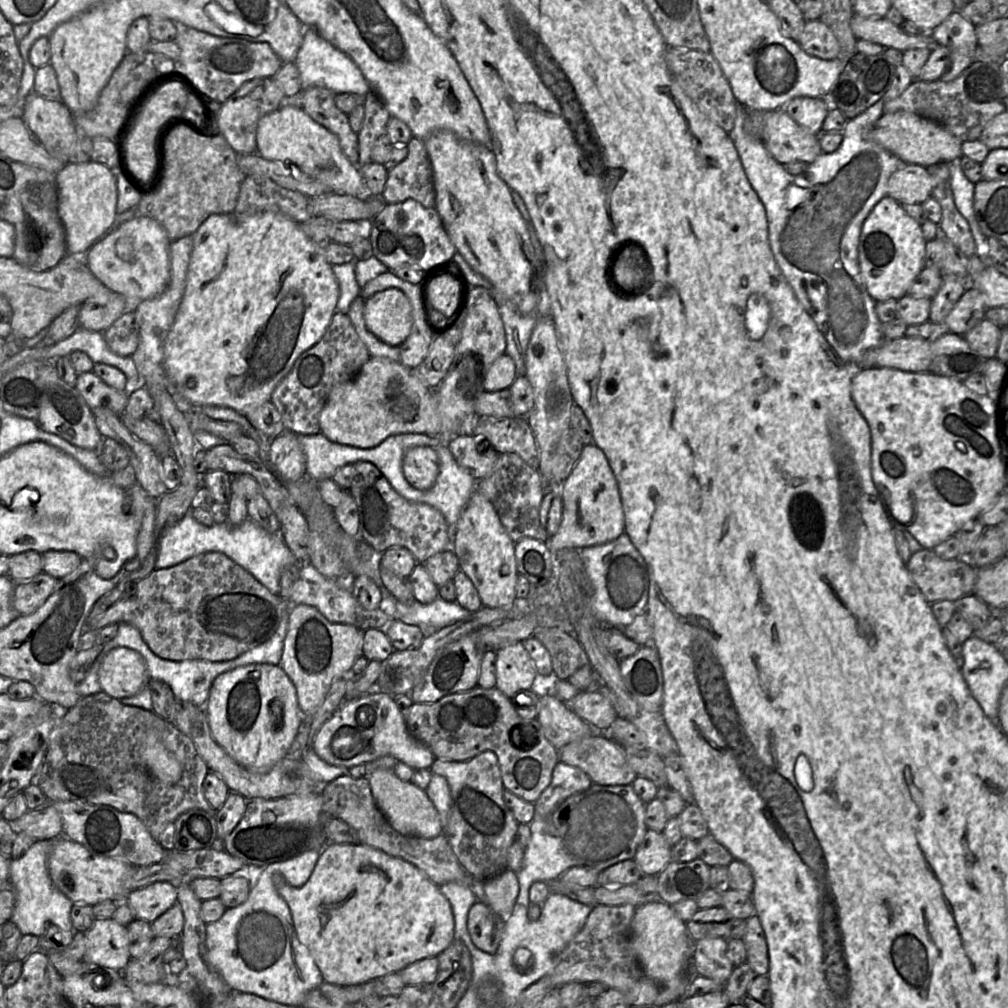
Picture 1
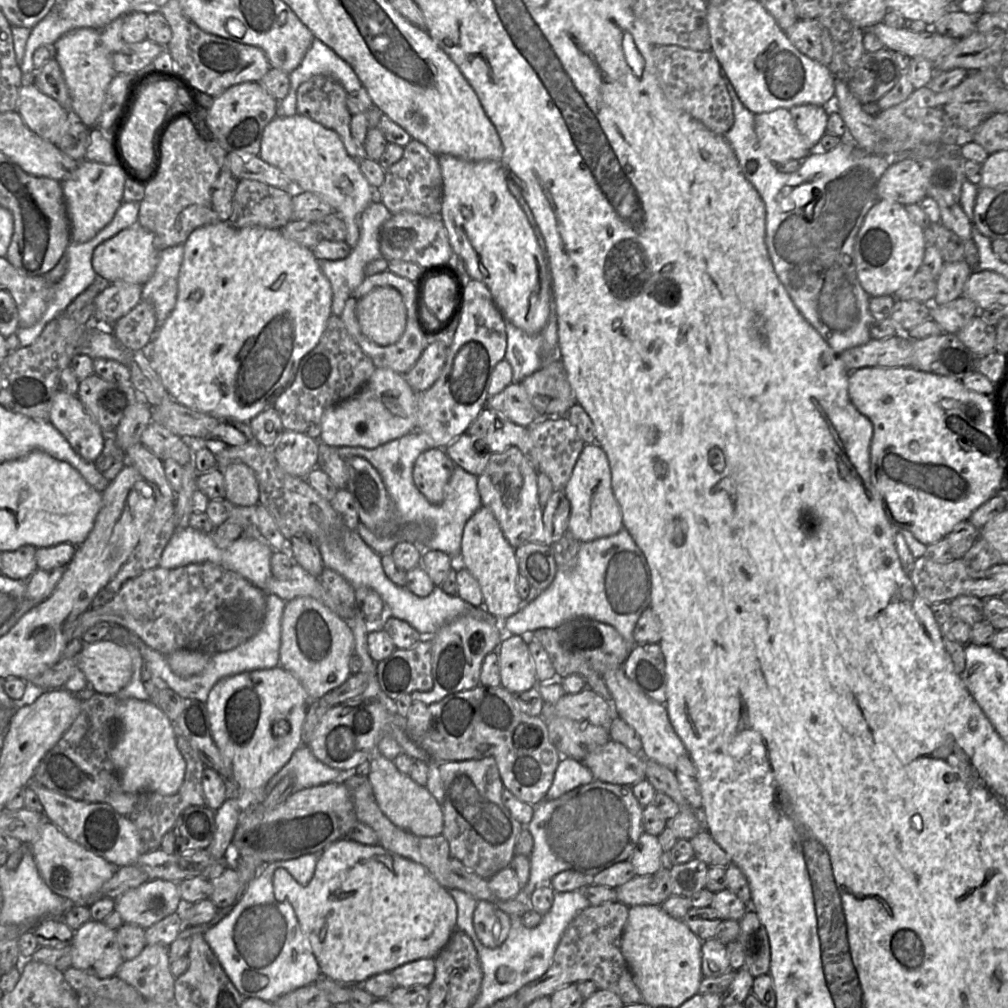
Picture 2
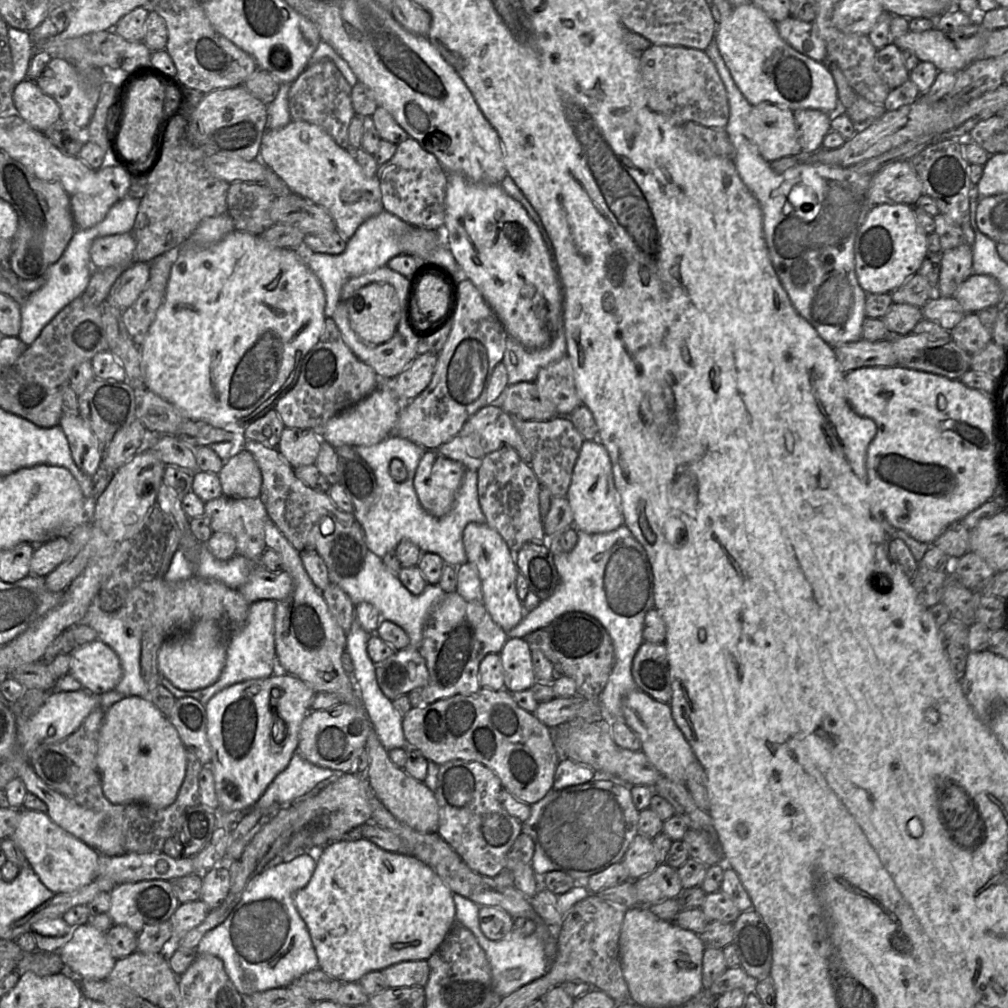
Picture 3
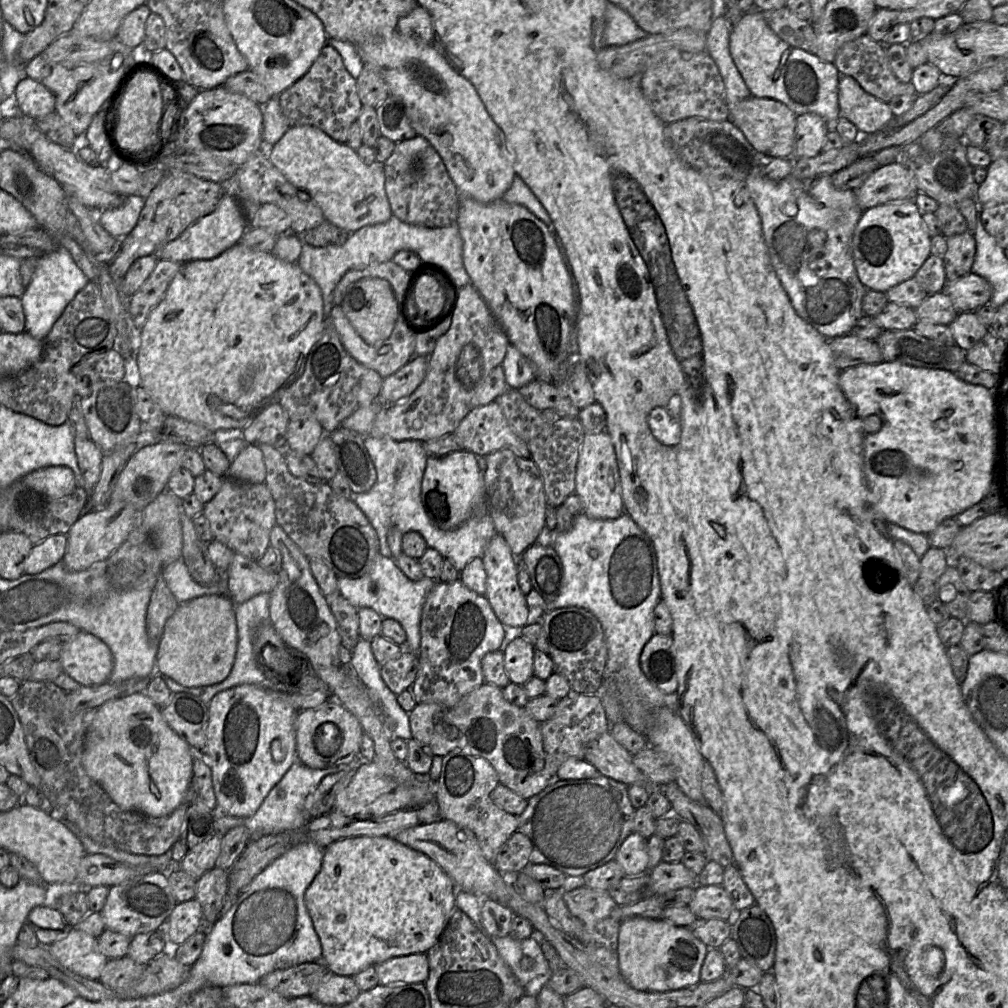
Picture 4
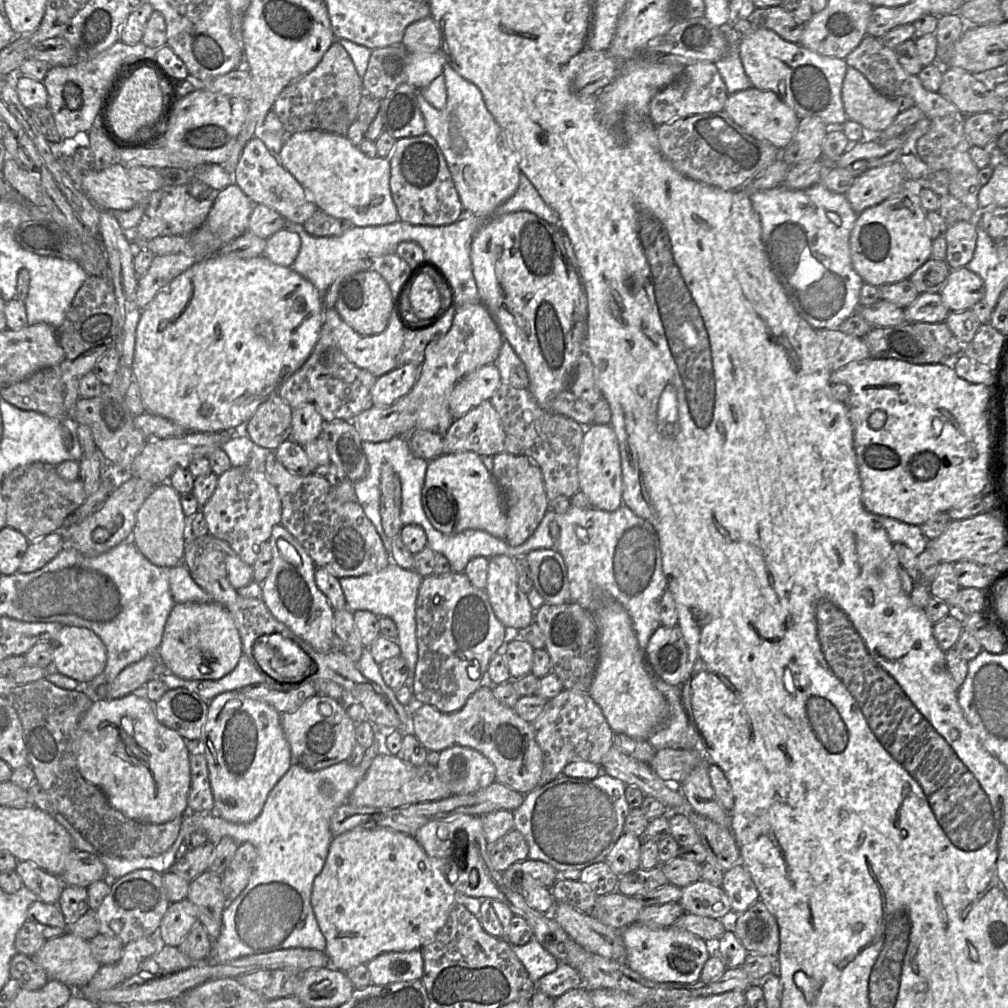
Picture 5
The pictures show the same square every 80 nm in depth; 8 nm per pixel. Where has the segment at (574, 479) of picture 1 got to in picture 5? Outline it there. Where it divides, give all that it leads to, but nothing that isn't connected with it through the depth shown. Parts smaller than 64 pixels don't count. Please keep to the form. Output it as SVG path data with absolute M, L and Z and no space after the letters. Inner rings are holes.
M591 424L585 427L578 459L579 490L589 498L592 507L615 511L622 504L622 466L619 446L614 429L610 424Z

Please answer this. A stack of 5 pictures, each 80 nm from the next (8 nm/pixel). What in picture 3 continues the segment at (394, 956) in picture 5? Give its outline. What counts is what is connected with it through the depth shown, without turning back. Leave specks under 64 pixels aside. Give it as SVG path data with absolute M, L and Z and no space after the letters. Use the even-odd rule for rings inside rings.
M425 959L402 961L382 970L388 988L403 986L424 987L429 978L429 964Z

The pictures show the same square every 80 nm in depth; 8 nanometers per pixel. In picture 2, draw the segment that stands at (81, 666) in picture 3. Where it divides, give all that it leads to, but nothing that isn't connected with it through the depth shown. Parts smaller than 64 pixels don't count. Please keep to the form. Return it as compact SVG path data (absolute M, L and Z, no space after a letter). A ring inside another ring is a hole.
M110 640L85 644L76 664L96 693L116 696L128 685L133 664L128 650Z

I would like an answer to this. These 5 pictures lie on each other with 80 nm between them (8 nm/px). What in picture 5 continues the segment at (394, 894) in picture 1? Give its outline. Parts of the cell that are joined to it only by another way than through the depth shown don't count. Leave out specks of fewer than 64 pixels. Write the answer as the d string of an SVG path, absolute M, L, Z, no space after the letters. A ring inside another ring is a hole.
M378 828L375 830L349 831L333 838L323 869L313 882L311 906L318 926L326 940L325 953L329 958L330 966L346 973L359 965L367 965L383 953L421 950L436 937L437 933L445 925L450 910L455 903L455 897L455 889L447 881L437 862L427 855L414 836L397 832L390 828Z

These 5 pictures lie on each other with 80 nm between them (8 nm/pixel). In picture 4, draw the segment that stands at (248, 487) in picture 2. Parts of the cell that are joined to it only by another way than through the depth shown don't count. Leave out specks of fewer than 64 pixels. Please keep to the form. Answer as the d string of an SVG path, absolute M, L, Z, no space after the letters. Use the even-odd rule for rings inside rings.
M247 444L230 463L226 477L253 484L265 481L266 469L263 454L257 445Z

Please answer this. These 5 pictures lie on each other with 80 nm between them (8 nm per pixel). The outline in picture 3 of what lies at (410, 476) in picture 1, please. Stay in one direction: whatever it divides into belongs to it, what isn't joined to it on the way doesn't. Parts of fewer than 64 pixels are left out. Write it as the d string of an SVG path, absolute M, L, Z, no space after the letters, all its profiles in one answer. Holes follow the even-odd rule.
M426 449L414 477L419 502L426 512L442 517L450 511L466 470L437 450Z

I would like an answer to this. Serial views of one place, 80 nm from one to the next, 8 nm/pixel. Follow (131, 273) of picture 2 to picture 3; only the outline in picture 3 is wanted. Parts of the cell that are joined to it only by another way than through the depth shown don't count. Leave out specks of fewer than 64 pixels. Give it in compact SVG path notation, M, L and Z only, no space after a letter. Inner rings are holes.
M122 233L96 238L90 249L90 257L94 269L106 268L113 265L130 265L133 262L133 253L136 242L132 233Z

